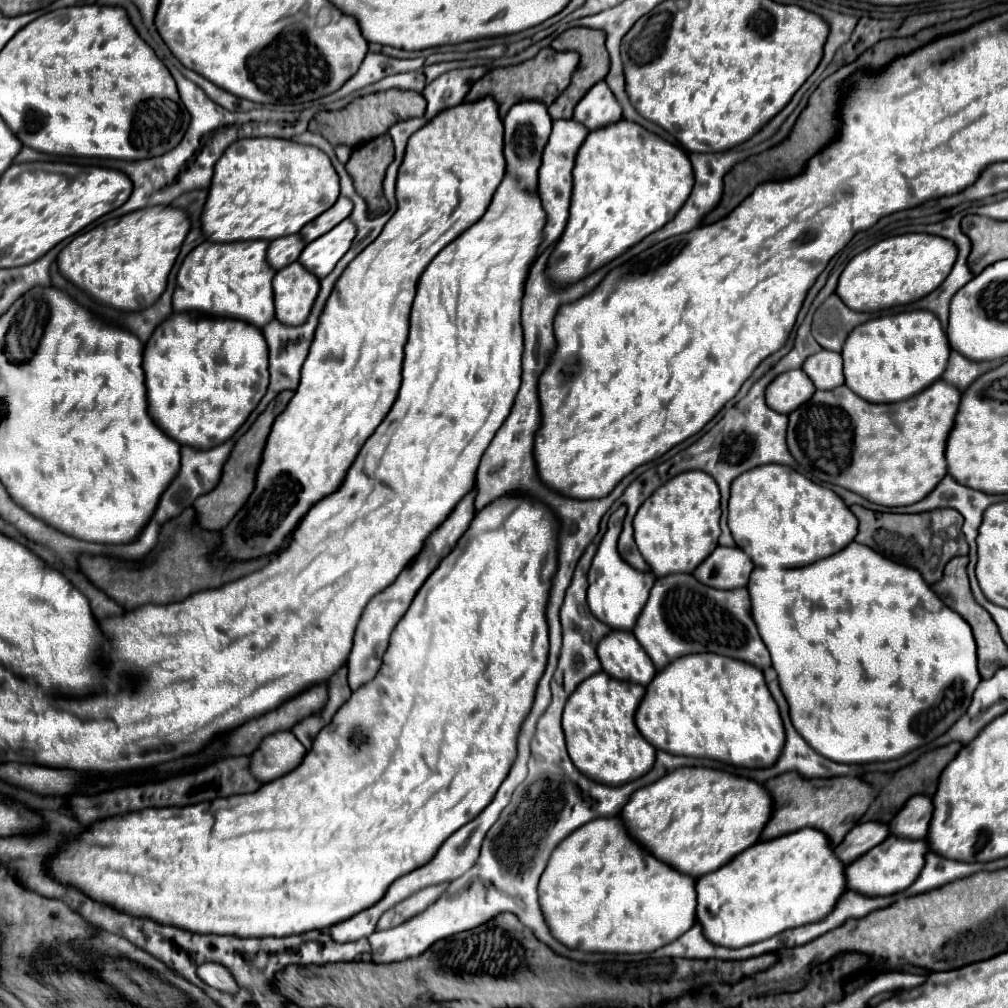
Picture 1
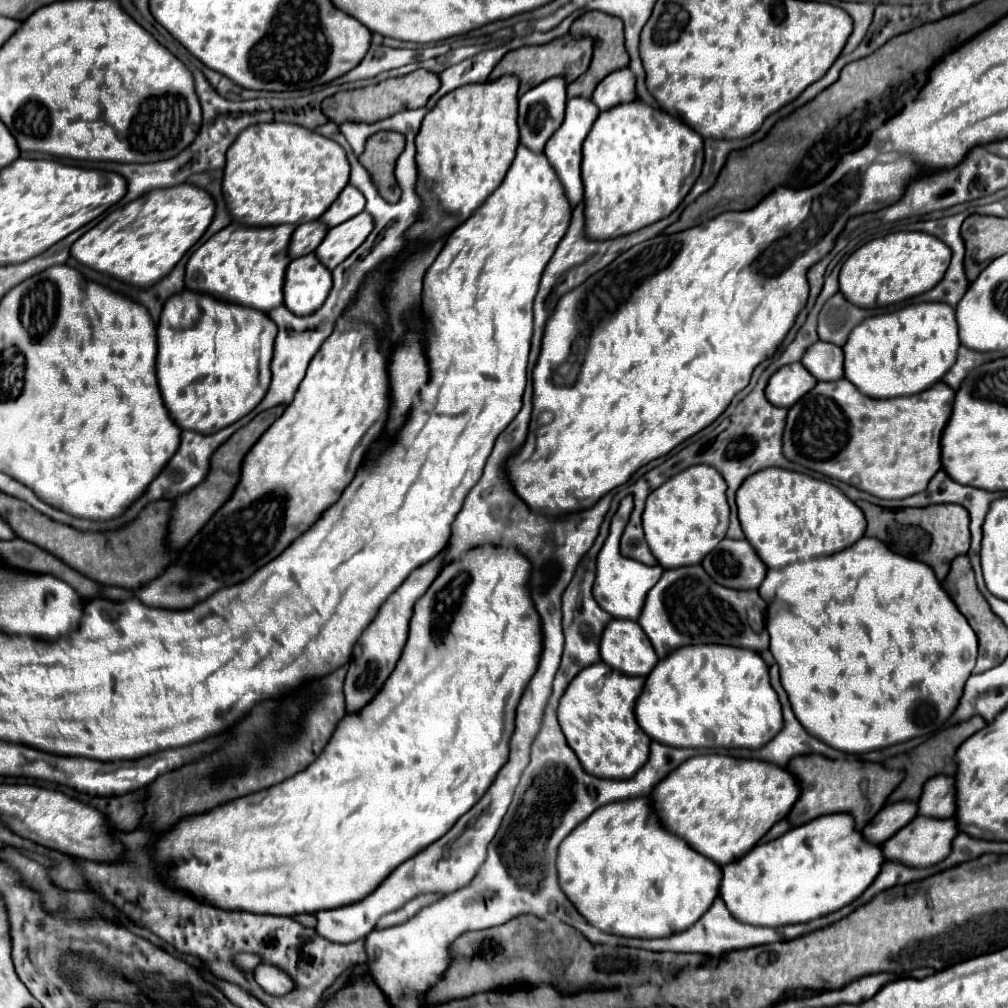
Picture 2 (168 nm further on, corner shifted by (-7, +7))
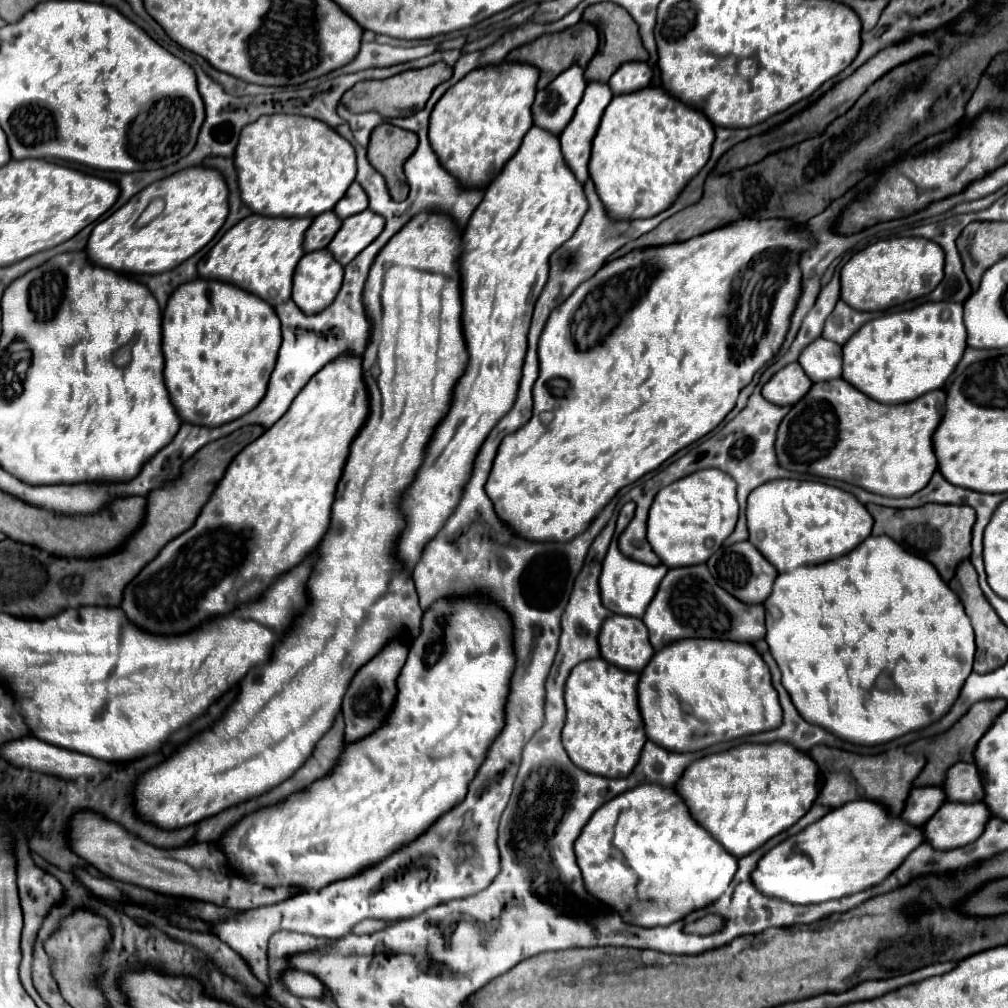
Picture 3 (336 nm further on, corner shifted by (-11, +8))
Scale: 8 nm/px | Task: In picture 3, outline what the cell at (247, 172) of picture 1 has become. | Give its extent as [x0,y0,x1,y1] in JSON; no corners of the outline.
[235,114,355,218]

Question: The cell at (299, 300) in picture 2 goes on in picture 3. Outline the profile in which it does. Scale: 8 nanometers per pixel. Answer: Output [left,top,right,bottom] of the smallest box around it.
[293,250,343,314]

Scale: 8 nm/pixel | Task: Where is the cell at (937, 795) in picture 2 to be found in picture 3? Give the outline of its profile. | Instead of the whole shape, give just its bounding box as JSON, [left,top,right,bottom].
[943,762,983,804]

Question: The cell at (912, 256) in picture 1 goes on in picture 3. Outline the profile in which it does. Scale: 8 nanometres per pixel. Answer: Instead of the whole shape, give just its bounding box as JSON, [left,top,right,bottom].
[841,238,945,310]

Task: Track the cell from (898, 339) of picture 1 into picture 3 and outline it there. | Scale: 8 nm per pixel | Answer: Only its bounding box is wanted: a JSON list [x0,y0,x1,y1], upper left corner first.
[843,302,965,404]

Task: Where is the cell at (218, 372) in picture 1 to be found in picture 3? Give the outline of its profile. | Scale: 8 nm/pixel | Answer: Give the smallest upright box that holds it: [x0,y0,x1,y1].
[163,280,279,428]

